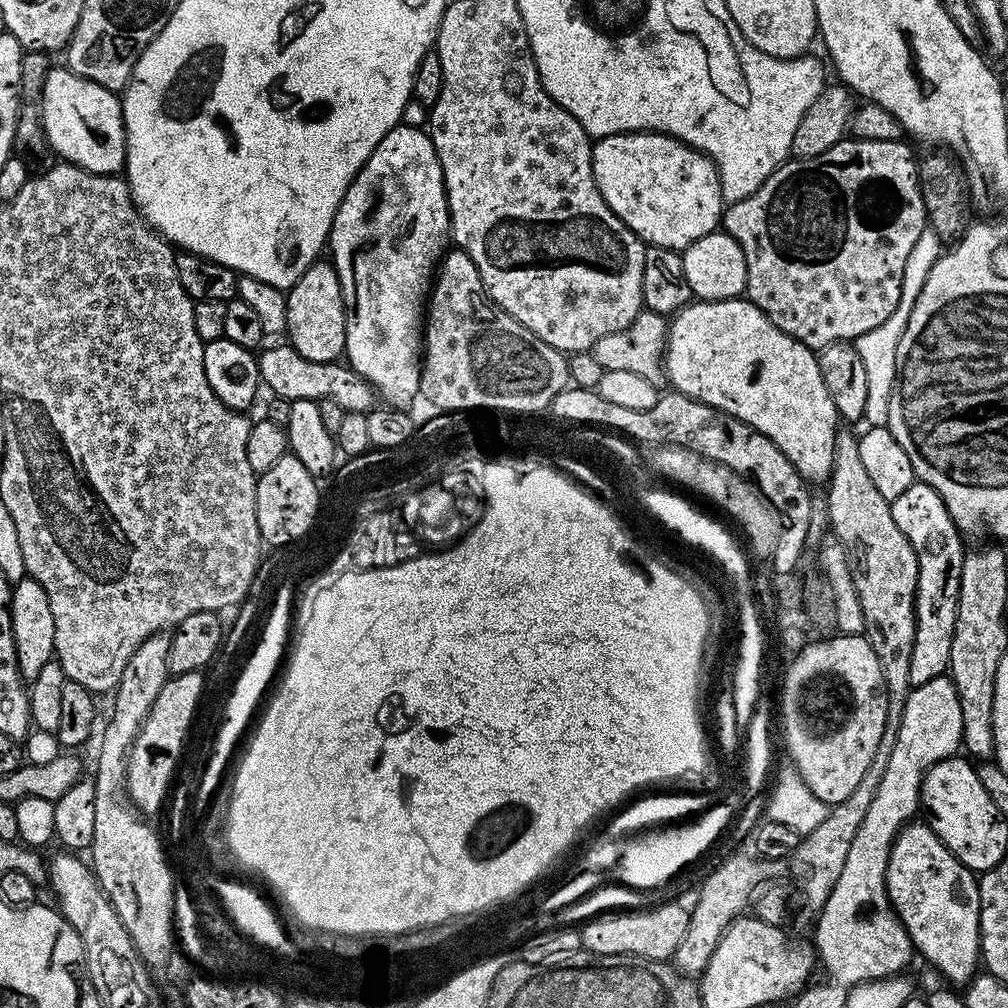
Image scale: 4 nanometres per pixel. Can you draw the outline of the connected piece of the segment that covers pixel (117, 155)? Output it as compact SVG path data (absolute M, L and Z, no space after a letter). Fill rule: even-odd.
M66 66L49 67L46 86L42 90L42 122L52 151L63 163L73 164L99 176L115 176L123 173L126 158L126 130L124 129L124 105L121 97L98 82L90 82L74 74Z

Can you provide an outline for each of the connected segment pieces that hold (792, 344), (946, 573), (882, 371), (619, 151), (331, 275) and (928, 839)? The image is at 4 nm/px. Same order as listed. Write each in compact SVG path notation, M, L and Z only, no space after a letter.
M747 298L701 300L688 304L683 310L671 317L668 326L668 343L664 349L664 371L667 383L675 391L686 394L706 406L714 406L719 412L730 414L734 418L746 422L754 430L766 434L766 438L770 438L770 442L774 442L774 446L778 446L778 450L782 450L782 454L786 454L786 458L790 458L790 462L805 482L827 481L831 477L834 458L836 457L834 442L838 431L838 417L834 410L834 402L830 402L830 394L826 391L826 382L822 382L822 374L818 370L816 357L817 353L813 349L806 347L794 338L790 338L790 334L782 334L782 330L778 330L778 326L774 326L774 322L770 322L770 318L766 318L766 314L762 314L762 310L758 310L758 306L754 306L752 301Z
M919 482L898 494L898 498L890 501L894 522L898 522L898 530L906 534L910 546L914 546L914 554L918 554L918 586L916 587L916 633L914 634L914 654L910 654L910 682L913 686L922 682L930 682L930 678L938 678L948 672L950 662L950 642L954 638L954 622L958 610L958 590L962 578L962 562L966 551L962 534L946 510L946 502L928 484Z
M925 230L922 238L914 242L914 250L910 250L910 258L906 258L906 270L902 274L902 294L898 298L898 306L894 306L894 314L890 314L890 318L886 318L882 326L874 326L874 330L866 330L866 334L862 334L854 341L858 358L862 358L862 363L866 366L867 393L864 420L871 427L883 428L887 425L890 398L896 385L898 342L902 342L906 322L910 322L910 310L914 310L914 302L918 302L918 294L922 294L926 274L930 274L934 262L941 254L942 242L930 230Z
M623 132L613 136L601 136L592 145L592 169L598 190L602 194L604 201L610 206L610 210L619 220L629 228L635 236L639 236L645 245L657 244L663 248L674 248L683 250L689 248L698 238L706 234L717 231L718 225L722 220L722 209L725 207L724 199L720 196L720 176L716 173L716 168L711 160L703 152L697 152L689 144L684 144L672 136L664 136L660 132Z
M317 262L311 264L294 282L292 288L287 289L288 305L286 306L286 329L287 343L292 345L302 358L310 358L310 362L339 361L344 356L344 343L346 342L346 314L344 313L344 295L340 279L336 273L336 267L331 262Z
M909 822L901 828L899 834L894 838L892 849L890 850L890 858L886 866L886 874L884 875L884 891L888 893L888 900L892 903L892 908L896 911L896 917L902 922L902 926L906 930L906 934L912 939L912 947L917 953L920 952L949 980L947 983L952 986L964 986L973 976L977 975L978 965L981 963L980 958L980 881L977 873L967 868L959 858L945 846L945 844L933 834L927 823Z

